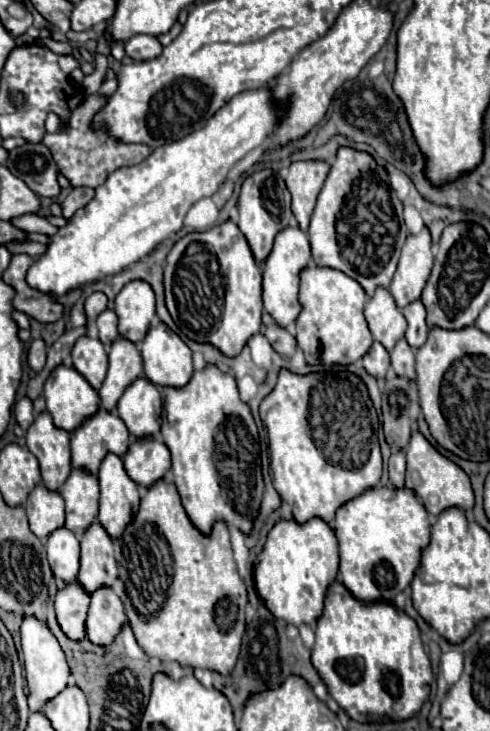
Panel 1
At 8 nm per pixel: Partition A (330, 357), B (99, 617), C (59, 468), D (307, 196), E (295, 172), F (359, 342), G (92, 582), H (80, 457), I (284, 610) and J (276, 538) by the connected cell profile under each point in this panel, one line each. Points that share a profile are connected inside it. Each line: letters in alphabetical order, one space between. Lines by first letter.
A F
B
C
D E
G
H
I J

